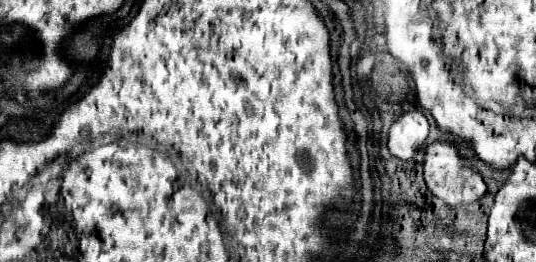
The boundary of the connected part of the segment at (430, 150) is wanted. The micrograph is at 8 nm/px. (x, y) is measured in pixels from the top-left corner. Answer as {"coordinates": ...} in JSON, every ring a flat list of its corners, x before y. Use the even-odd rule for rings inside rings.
{"coordinates":[[435,141,425,149,425,181,429,191,443,199,449,207,459,209,473,201,477,201,485,193,483,177,477,169,473,169,465,157,461,157,459,149,451,141]]}

